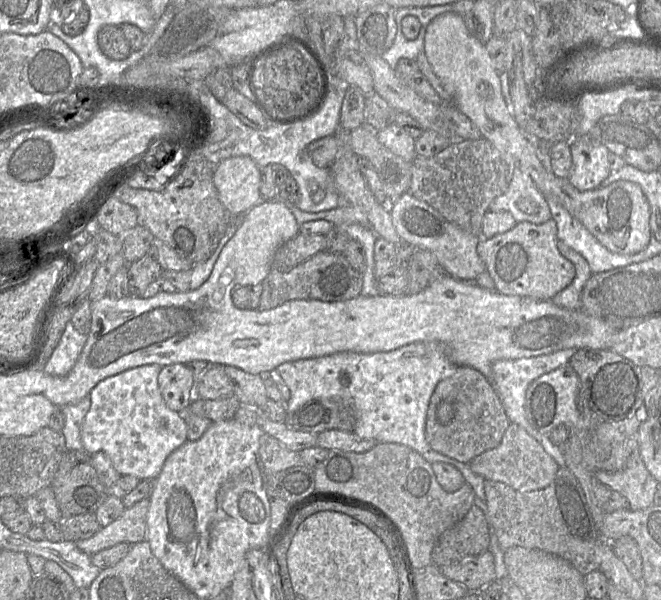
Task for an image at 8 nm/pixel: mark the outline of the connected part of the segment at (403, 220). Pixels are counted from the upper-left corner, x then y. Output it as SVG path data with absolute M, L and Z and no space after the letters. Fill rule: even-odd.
M409 192L404 193L391 201L390 214L402 241L417 249L431 251L444 273L462 281L475 282L477 276L486 271L486 266L477 252L481 235L472 234L446 220L426 202L417 199Z

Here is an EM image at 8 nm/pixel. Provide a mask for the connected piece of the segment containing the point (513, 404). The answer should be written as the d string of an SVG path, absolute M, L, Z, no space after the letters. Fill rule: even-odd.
M566 348L538 356L519 359L501 359L495 361L492 365L491 383L502 402L510 422L523 427L528 434L530 434L542 445L544 450L557 462L560 467L565 466L565 458L563 455L562 446L553 444L549 438L549 435L541 434L531 426L526 417L525 399L528 387L534 380L543 374L570 363L570 359L576 351L577 349L575 348Z

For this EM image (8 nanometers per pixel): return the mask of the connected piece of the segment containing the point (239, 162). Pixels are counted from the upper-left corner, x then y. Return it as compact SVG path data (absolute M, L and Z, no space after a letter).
M235 156L221 161L213 173L219 199L231 215L245 215L259 204L261 169L248 156Z

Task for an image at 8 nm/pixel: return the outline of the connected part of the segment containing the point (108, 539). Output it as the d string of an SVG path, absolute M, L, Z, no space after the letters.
M145 498L130 508L94 536L76 541L77 547L90 556L120 543L132 545L147 540L147 515L150 498Z

